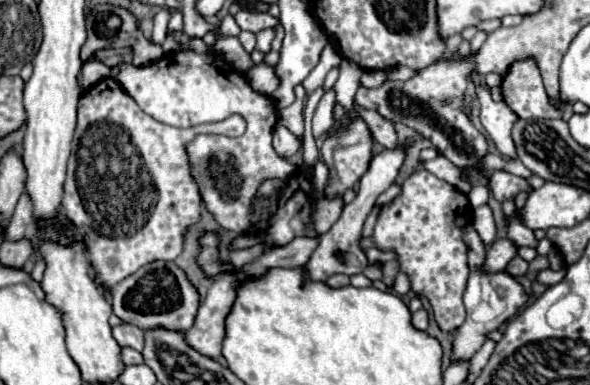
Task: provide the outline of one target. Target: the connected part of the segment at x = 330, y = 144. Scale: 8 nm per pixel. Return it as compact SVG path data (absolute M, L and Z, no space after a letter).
M336 102L334 104L334 126L328 130L328 136L326 136L322 150L320 150L322 160L330 168L330 180L328 180L328 186L326 186L328 198L342 196L346 192L346 188L352 188L362 178L362 174L368 170L370 158L372 158L372 144L374 144L374 138L368 130L366 122L360 116L350 118L348 112L344 110L344 106L340 106Z

